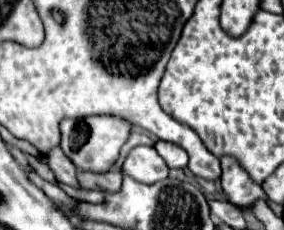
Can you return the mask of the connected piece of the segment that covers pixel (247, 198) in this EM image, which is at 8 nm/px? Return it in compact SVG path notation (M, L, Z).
M222 157L220 161L222 161L220 183L222 183L222 191L224 191L224 195L226 195L226 199L230 203L234 203L234 205L250 205L256 199L264 197L262 187L252 183L248 173L238 165L236 159Z

